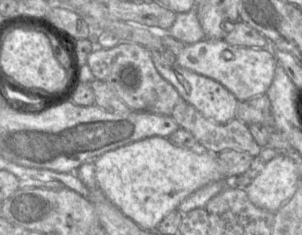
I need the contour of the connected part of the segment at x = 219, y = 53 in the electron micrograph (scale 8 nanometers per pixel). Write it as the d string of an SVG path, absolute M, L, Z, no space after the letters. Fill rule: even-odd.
M205 38L186 45L176 56L176 63L186 69L214 79L226 87L238 101L266 94L275 74L277 60L270 45L265 48L232 46L224 39Z

